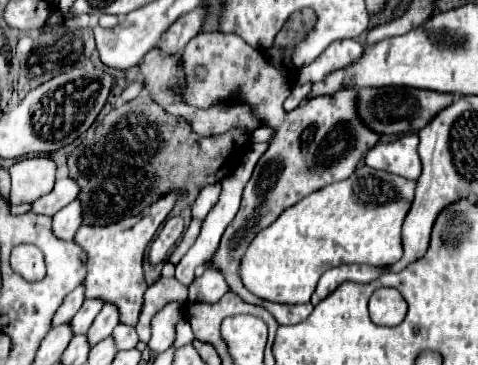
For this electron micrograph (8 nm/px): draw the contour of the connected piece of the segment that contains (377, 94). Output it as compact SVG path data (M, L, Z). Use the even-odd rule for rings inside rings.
M402 86L362 88L362 92L358 92L358 112L362 120L380 134L406 134L422 130L438 112L442 112L454 100L456 100L454 94L430 92L418 88L402 88Z

